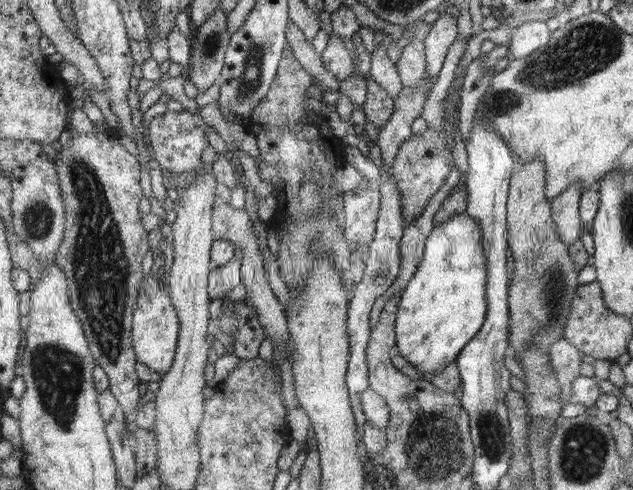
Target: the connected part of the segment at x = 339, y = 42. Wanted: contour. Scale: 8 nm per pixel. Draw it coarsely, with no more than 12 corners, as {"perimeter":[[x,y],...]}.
{"perimeter":[[334,31],[321,51],[325,67],[341,82],[353,73],[352,50]]}

